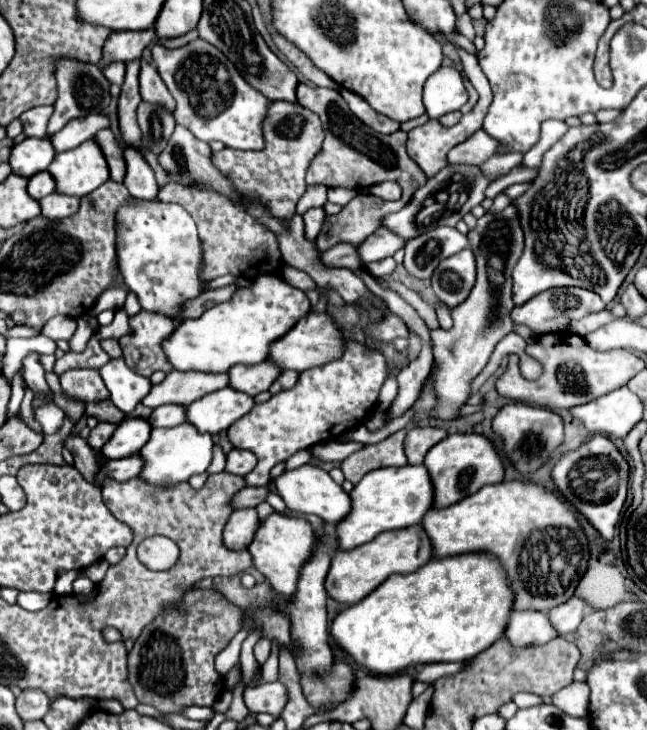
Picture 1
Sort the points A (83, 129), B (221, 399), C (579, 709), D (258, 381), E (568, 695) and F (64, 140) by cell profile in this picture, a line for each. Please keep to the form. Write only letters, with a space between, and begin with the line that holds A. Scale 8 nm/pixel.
A F
B
C E
D

